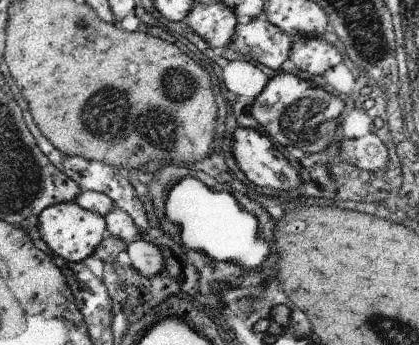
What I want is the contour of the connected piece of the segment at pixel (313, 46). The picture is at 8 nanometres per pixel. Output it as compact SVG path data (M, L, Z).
M298 38L292 40L288 60L292 60L298 70L322 76L326 68L334 68L334 64L338 64L342 58L334 50L334 46L330 46L322 38Z

